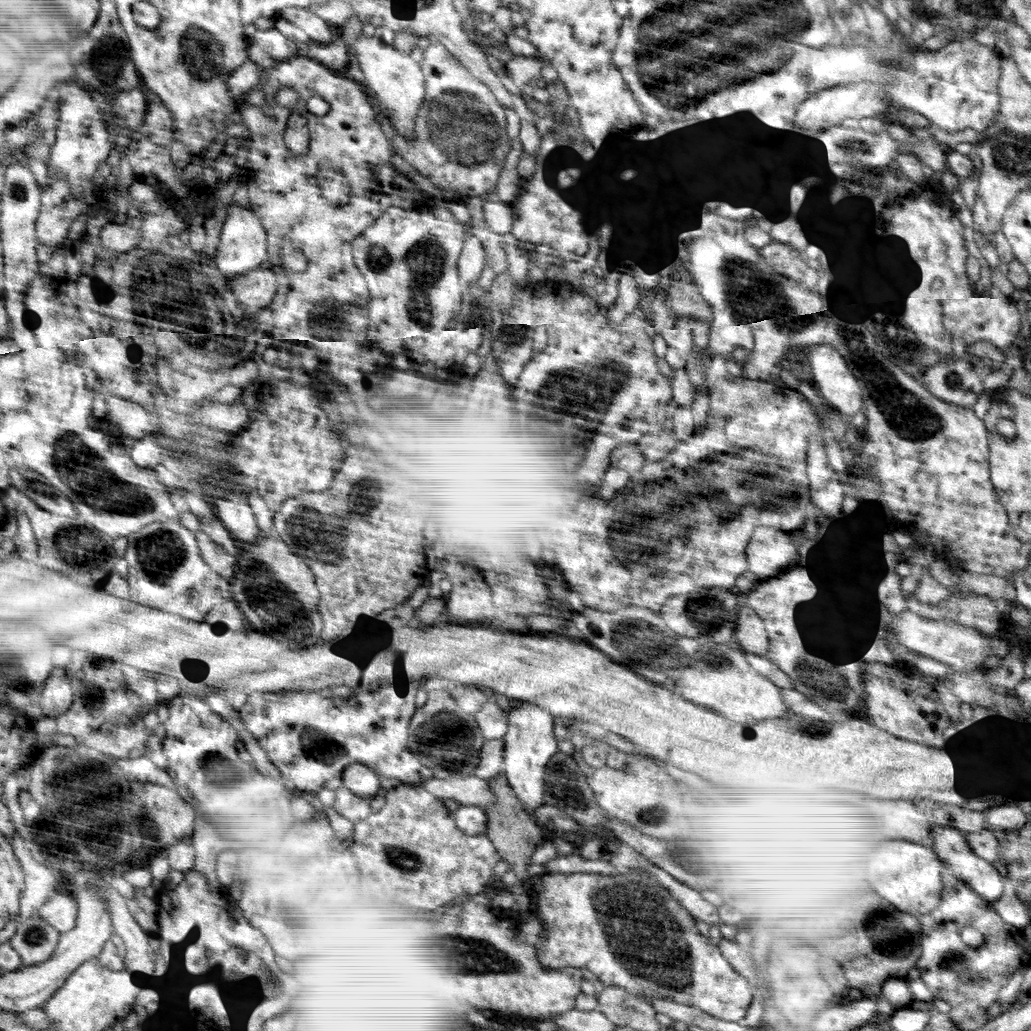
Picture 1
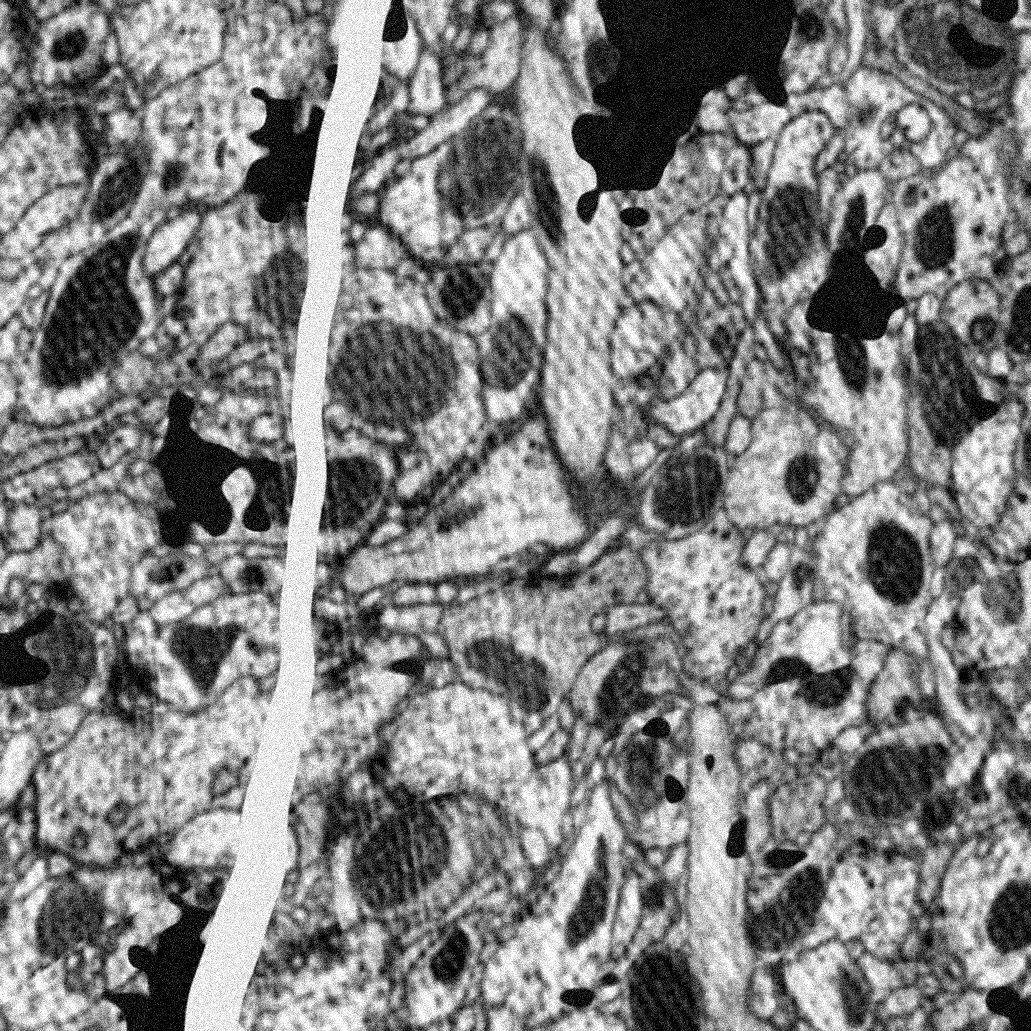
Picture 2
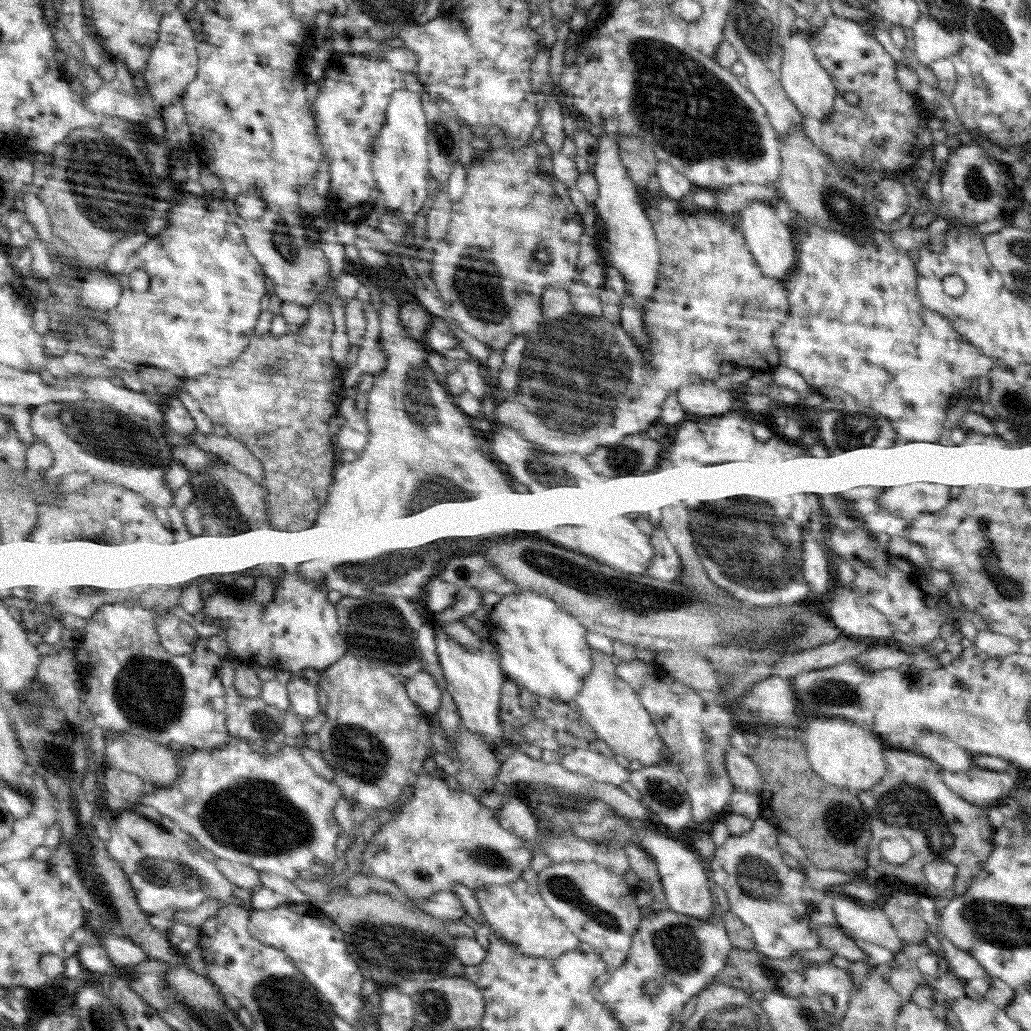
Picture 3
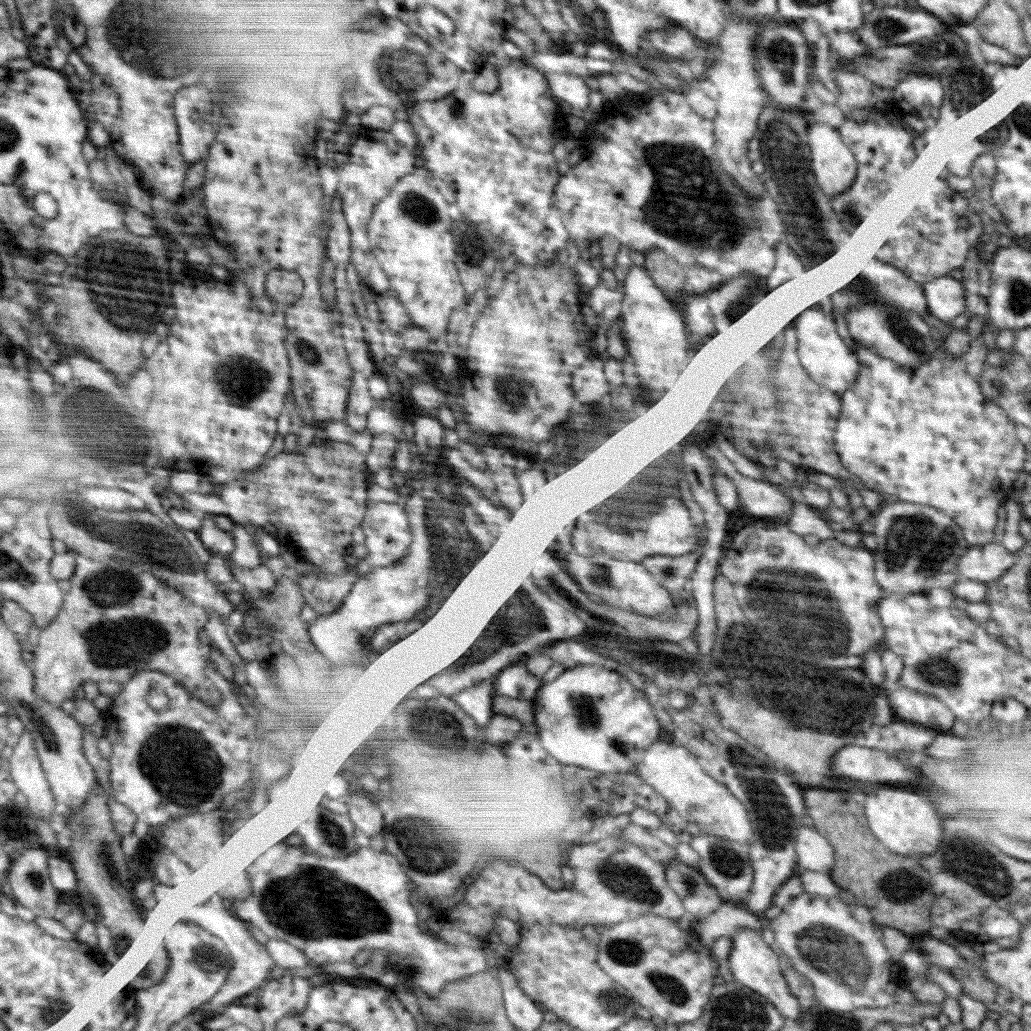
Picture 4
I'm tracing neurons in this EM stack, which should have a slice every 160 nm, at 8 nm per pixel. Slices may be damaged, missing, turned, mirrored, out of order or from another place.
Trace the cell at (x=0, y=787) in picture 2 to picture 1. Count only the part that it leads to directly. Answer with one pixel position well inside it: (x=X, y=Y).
(x=399, y=82)

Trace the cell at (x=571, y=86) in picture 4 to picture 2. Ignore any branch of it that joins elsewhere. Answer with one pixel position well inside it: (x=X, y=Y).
(x=23, y=528)

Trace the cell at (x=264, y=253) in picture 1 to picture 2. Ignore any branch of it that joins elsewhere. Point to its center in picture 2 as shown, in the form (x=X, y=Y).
(x=218, y=836)

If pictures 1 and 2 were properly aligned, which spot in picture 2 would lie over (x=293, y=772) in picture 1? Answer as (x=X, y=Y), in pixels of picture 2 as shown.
(x=760, y=623)

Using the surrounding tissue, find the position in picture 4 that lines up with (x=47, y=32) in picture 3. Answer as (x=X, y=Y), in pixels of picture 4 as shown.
(x=63, y=130)

